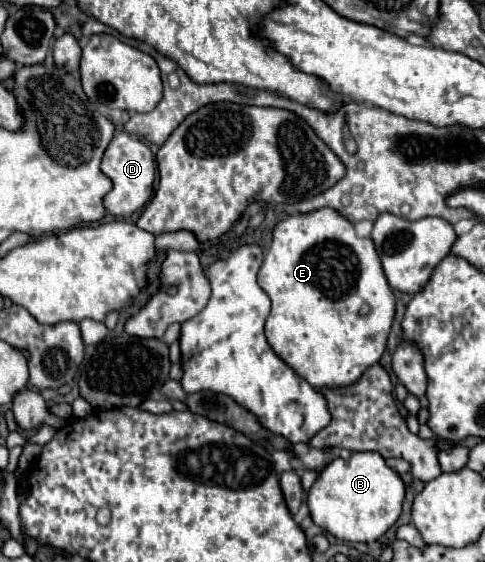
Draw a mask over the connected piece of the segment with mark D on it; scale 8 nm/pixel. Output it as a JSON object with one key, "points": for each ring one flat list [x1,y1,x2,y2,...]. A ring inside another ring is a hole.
{"points":[[121,131,117,133,101,163,101,171,113,181,113,189,105,195,105,209,115,217,129,217,135,211,141,211,147,201,153,197,153,181,155,181,155,159,151,149,139,141,137,137]]}

